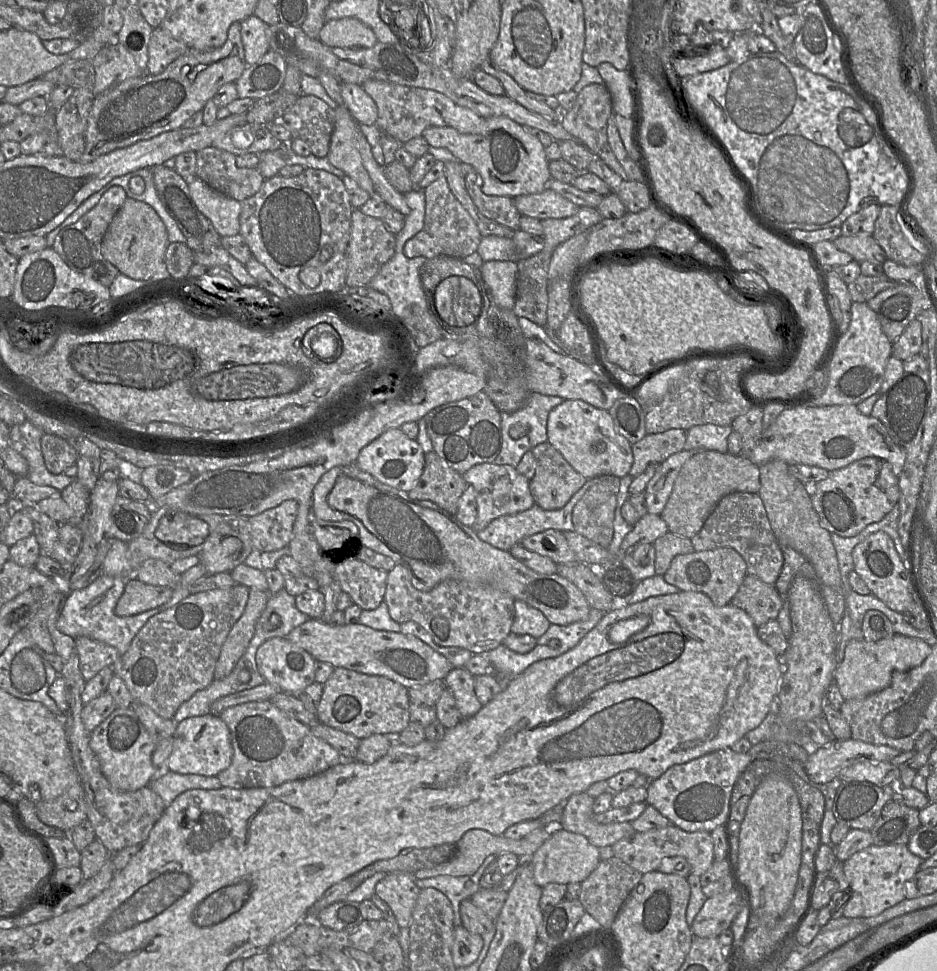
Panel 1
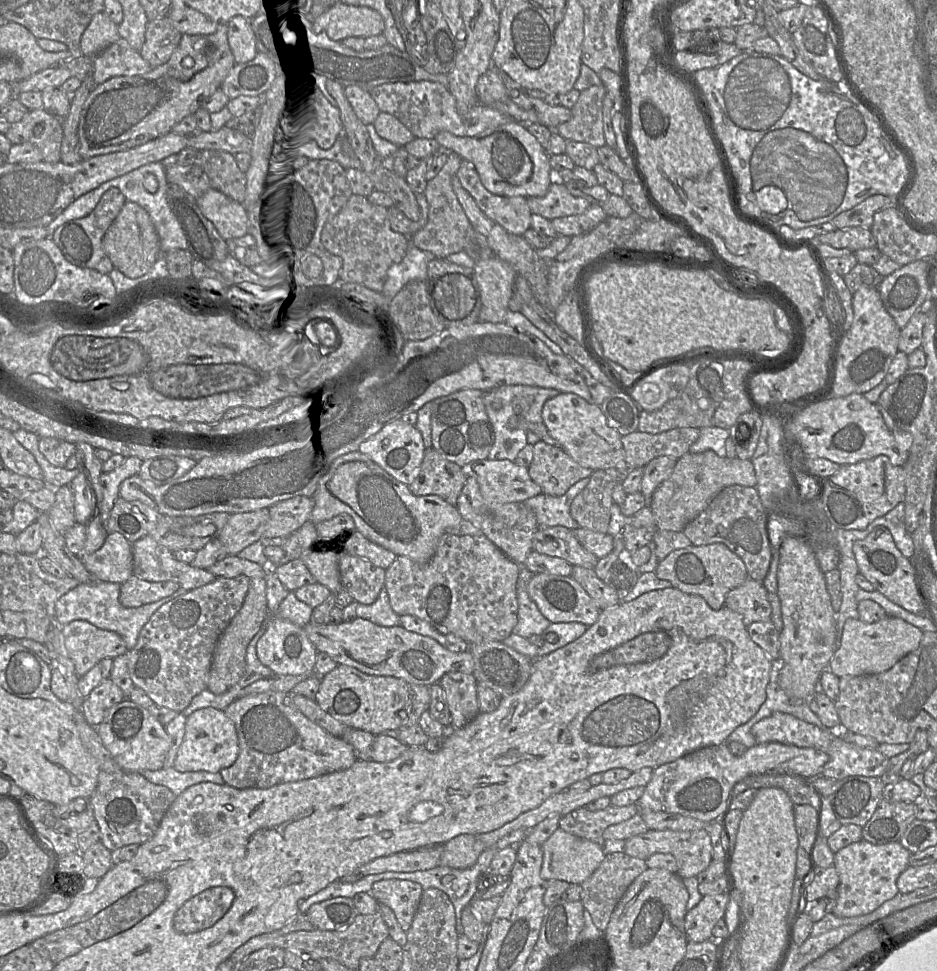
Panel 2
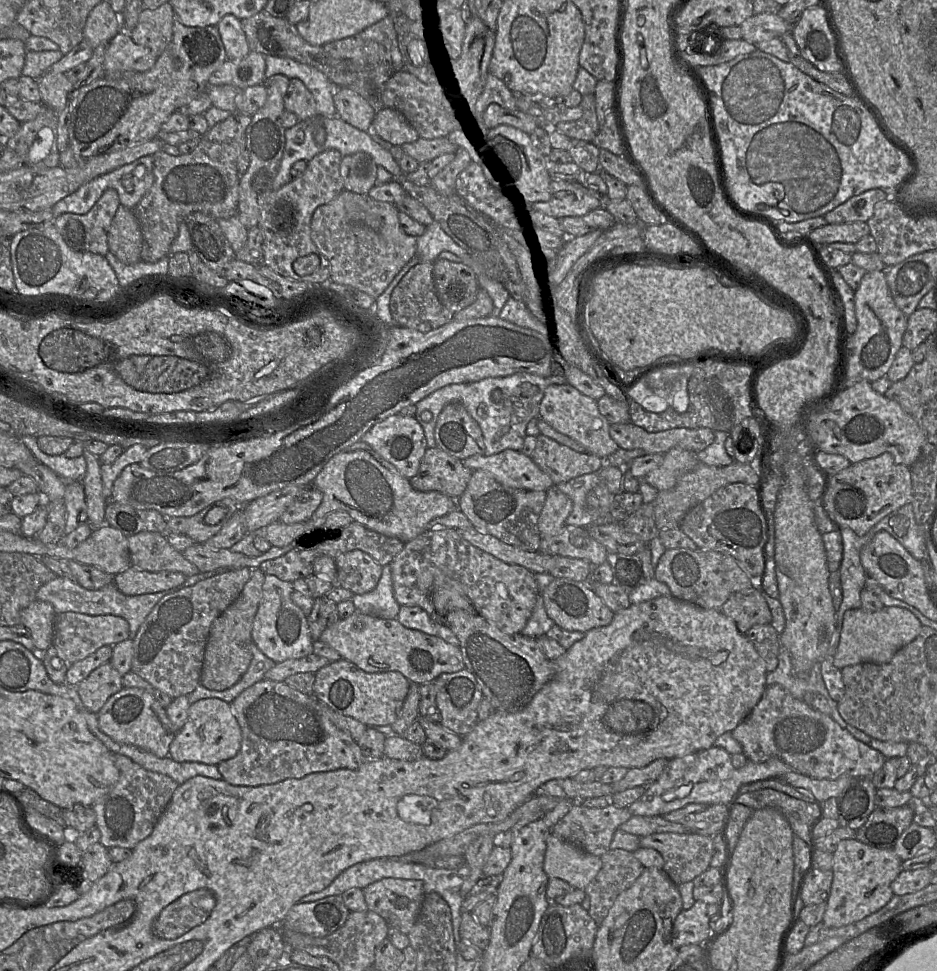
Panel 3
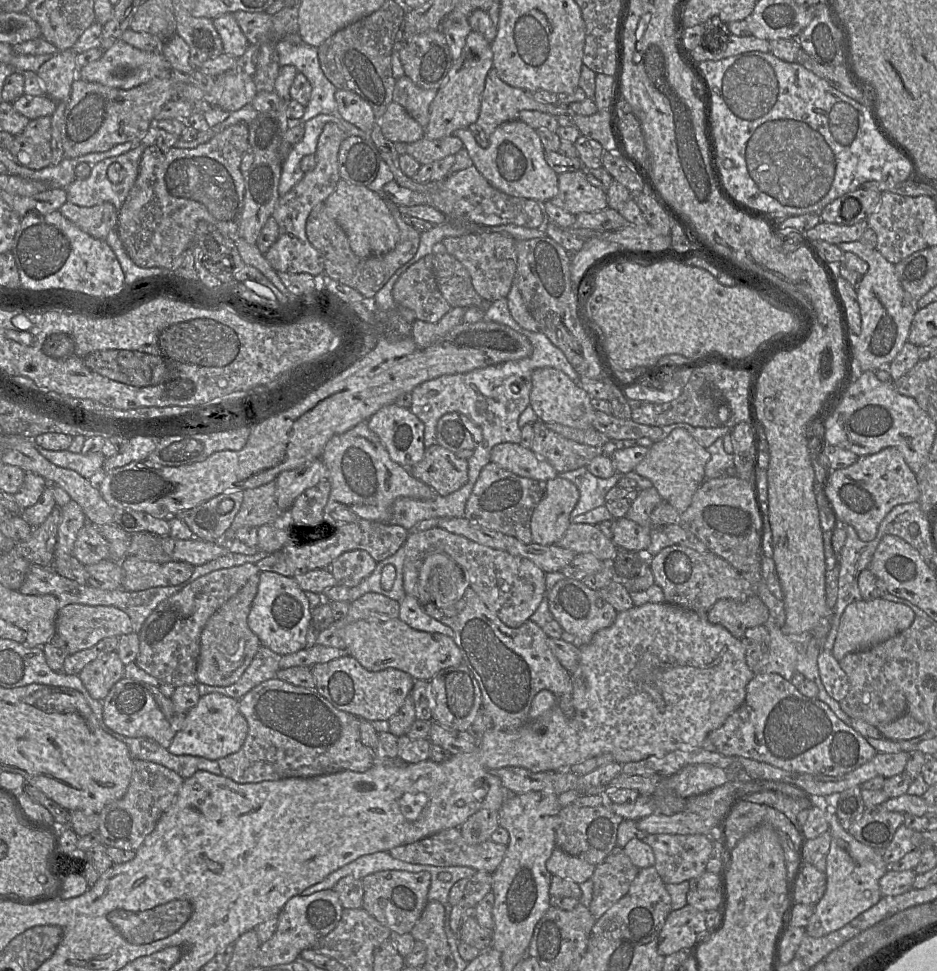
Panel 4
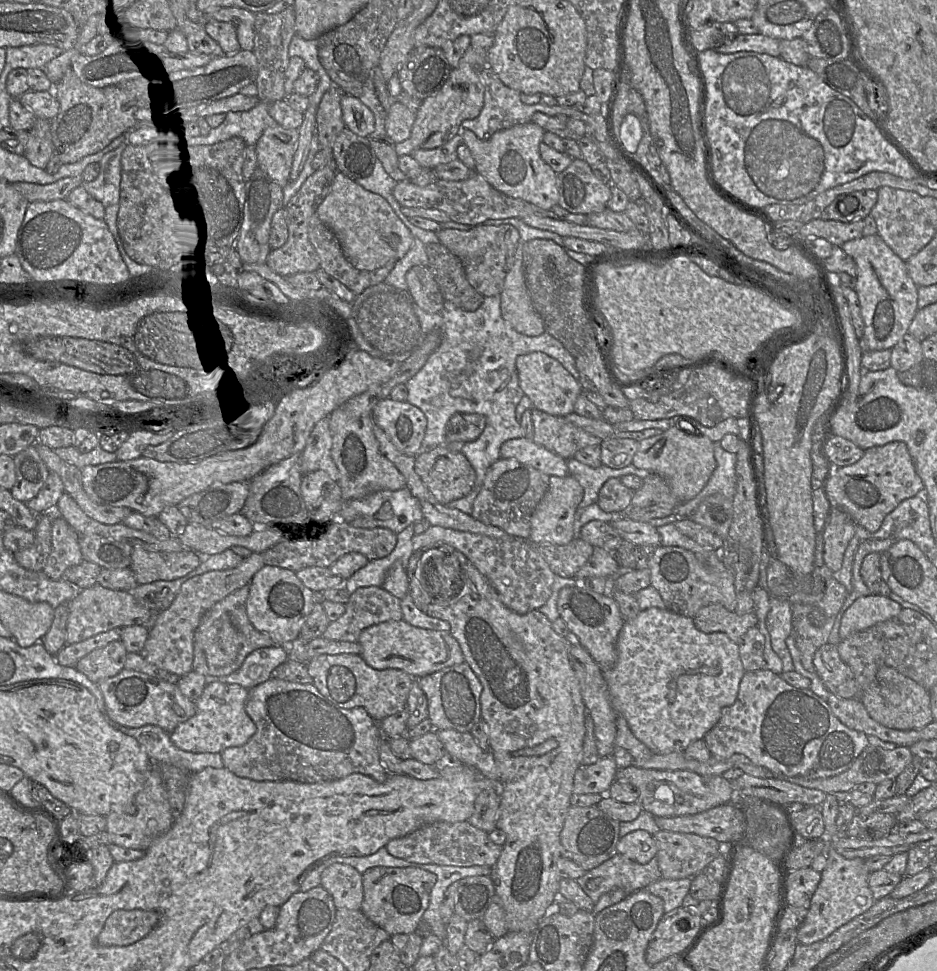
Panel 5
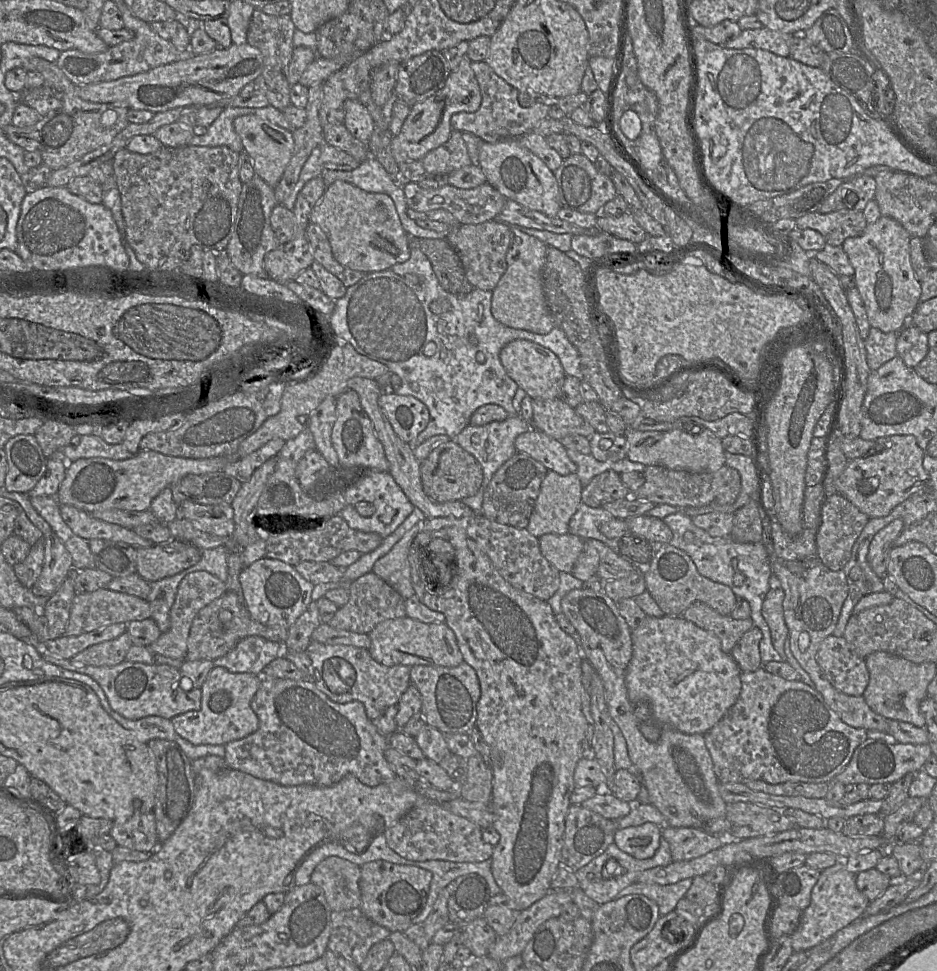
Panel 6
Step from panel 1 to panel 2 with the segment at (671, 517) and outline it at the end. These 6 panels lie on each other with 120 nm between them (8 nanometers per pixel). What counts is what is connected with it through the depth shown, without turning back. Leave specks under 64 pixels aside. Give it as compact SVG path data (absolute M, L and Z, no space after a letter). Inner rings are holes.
M714 451L687 453L677 460L672 474L663 481L648 500L658 530L681 532L704 511L726 487L740 485L756 487L757 479L751 460L719 457Z

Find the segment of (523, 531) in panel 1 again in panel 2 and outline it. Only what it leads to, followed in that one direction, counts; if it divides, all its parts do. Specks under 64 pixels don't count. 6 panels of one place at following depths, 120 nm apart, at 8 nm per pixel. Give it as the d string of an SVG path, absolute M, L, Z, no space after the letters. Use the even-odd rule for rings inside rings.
M590 477L578 481L562 496L541 493L524 503L535 514L539 528L563 526L575 531L579 525L570 514L570 506L589 481Z

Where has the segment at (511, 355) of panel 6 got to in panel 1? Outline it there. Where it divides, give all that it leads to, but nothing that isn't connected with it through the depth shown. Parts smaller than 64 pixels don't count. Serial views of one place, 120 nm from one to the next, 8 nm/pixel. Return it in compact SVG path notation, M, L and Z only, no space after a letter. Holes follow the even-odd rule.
M564 400L550 411L547 438L564 459L586 479L601 475L623 478L629 474L633 465L632 445L616 431L609 412L593 407L583 400Z

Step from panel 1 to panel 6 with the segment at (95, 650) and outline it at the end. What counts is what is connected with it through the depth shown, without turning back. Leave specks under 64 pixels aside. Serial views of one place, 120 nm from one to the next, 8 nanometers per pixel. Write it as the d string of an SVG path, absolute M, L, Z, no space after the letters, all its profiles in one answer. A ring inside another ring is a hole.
M101 588L94 592L77 593L74 597L66 636L78 636L116 623L130 623L151 618L148 601L127 593Z

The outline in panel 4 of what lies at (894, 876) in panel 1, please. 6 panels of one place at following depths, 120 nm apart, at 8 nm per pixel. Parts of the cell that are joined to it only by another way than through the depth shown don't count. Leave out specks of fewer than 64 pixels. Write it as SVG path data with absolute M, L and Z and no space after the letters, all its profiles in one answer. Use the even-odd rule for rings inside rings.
M827 806L828 831L831 833L830 849L826 855L826 890L814 906L814 913L805 927L811 937L822 937L839 930L859 914L867 911L881 899L880 879L889 870L883 859L883 850L858 842L842 828L834 807Z

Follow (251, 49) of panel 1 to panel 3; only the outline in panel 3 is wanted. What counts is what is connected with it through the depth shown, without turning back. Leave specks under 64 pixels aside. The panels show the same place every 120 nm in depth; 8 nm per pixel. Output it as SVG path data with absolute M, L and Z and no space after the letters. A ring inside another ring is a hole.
M232 14L225 15L217 24L227 59L241 60L251 51L242 22Z

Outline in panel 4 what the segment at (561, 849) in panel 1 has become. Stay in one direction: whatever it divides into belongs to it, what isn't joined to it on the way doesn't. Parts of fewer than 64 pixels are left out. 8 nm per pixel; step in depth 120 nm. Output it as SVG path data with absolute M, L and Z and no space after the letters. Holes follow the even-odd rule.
M556 847L546 862L546 868L553 876L568 878L581 884L591 879L596 866Z

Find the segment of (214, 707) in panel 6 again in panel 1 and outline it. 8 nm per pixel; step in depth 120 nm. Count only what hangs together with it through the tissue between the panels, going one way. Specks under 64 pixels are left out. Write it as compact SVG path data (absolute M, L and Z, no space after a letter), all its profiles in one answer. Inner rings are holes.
M214 714L195 716L177 724L173 734L173 749L168 758L168 768L178 774L212 777L230 766L232 756L230 732L223 720Z

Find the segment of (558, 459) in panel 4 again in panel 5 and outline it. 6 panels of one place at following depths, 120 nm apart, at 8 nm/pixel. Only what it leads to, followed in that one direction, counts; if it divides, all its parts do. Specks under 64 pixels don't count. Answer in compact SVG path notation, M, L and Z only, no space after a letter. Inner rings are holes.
M532 409L534 436L533 441L568 460L587 446L600 445L602 439L566 422L564 417Z

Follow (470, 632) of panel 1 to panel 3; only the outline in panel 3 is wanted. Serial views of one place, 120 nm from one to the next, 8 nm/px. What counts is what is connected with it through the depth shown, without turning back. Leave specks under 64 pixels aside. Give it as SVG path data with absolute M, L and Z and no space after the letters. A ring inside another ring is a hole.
M437 527L428 529L416 538L405 543L404 548L399 552L390 563L391 576L393 583L393 592L396 601L400 606L418 606L426 611L433 620L439 624L446 624L446 616L452 610L462 609L469 613L477 613L487 620L488 623L498 628L505 634L517 634L522 631L527 621L532 615L536 604L537 596L539 595L539 585L537 584L535 573L520 565L508 564L493 555L484 552L483 550L473 546L469 541L464 539L455 529L446 527Z

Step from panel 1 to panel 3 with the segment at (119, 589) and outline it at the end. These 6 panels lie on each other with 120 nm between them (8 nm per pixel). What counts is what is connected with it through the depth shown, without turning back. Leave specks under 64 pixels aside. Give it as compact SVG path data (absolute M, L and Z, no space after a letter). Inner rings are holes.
M215 570L213 572L205 573L199 572L198 574L187 577L184 583L169 590L137 596L124 595L118 590L114 583L108 584L99 590L88 590L80 586L74 580L69 580L67 578L57 576L55 579L44 584L37 591L36 599L49 602L53 606L56 615L65 612L76 612L90 616L114 615L124 618L129 624L129 638L133 640L141 624L145 621L152 609L163 597L181 589L193 586L197 582L218 574L219 572L222 572L222 570Z

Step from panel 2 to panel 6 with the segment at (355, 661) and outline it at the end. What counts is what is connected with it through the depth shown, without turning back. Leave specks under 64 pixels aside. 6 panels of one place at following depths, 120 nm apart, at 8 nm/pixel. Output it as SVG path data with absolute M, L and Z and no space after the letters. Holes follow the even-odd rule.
M394 618L385 620L368 634L371 645L371 657L384 666L415 665L441 666L454 668L463 662L454 632L446 623L425 624L409 618Z

